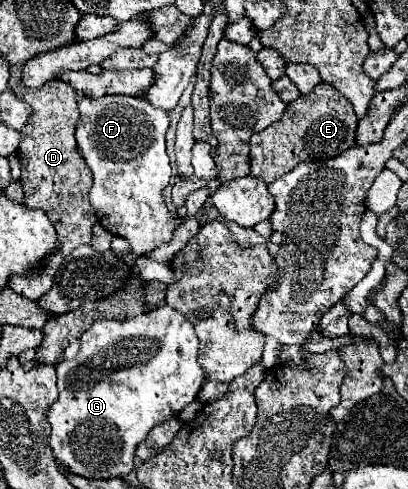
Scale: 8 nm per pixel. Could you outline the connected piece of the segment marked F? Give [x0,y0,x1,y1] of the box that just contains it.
[75,94,181,256]

